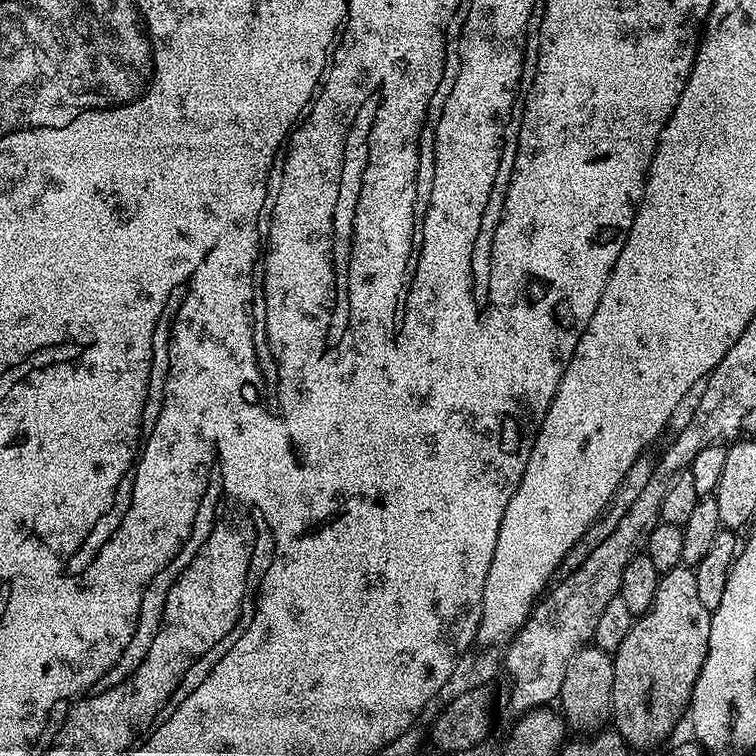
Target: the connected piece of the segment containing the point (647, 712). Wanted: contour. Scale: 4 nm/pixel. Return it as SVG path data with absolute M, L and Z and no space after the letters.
M691 567L671 568L661 575L658 590L650 610L646 610L632 621L630 634L618 646L612 656L614 666L614 690L612 691L611 723L633 749L652 748L660 744L676 728L680 719L685 719L692 702L692 691L698 682L698 674L706 662L710 646L710 622L712 614L698 599L698 582Z

